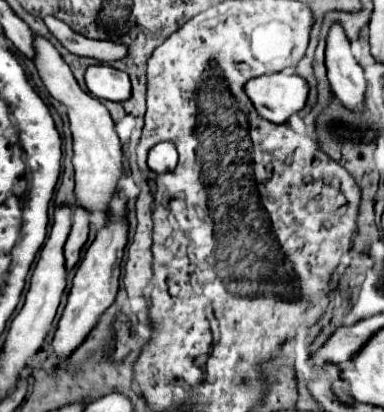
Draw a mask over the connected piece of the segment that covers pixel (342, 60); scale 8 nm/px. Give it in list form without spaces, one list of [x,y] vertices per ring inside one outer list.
[[[337,21],[329,27],[327,33],[325,67],[327,67],[331,89],[335,91],[339,101],[347,109],[359,111],[363,107],[363,93],[365,93],[363,69],[355,61],[345,29]]]

